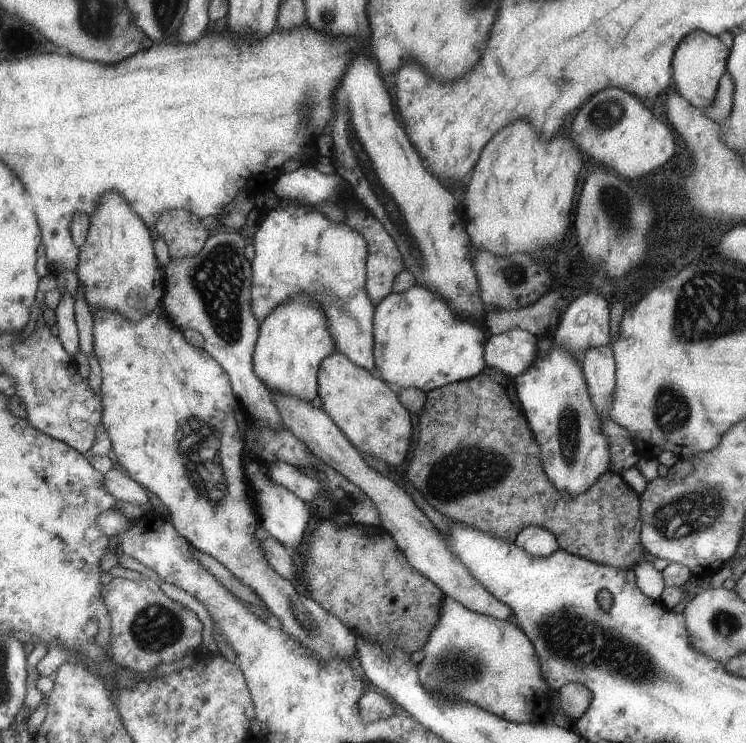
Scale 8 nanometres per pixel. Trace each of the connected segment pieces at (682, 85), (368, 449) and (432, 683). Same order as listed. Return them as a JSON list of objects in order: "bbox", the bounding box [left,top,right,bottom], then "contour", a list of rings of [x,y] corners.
[{"bbox":[672,30,729,109],"contour":[[[699,30],[691,32],[691,36],[683,36],[683,44],[675,48],[674,80],[672,81],[674,89],[697,109],[709,109],[714,104],[721,77],[727,72],[728,58],[729,50],[715,36]]]},{"bbox":[318,350,411,464],"contour":[[[335,350],[320,364],[318,394],[323,411],[332,418],[359,452],[379,458],[384,464],[401,464],[409,444],[411,422],[408,411],[398,400],[393,387],[383,380],[373,378],[368,371],[358,368],[347,356]]]},{"bbox":[418,596,549,723],"contour":[[[445,596],[440,609],[440,620],[428,637],[423,648],[424,656],[418,666],[421,668],[420,683],[428,690],[443,695],[446,699],[473,701],[486,712],[497,714],[511,723],[544,723],[549,717],[549,688],[542,678],[537,654],[529,638],[512,620],[499,621],[493,617],[479,615],[455,603]]]}]

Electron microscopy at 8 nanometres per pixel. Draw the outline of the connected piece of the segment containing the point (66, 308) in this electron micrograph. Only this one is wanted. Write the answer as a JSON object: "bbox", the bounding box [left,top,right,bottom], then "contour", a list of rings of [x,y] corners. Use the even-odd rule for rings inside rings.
{"bbox":[54,292,78,357],"contour":[[[63,292],[54,310],[56,315],[56,326],[58,330],[58,340],[62,342],[67,353],[73,357],[78,348],[78,329],[74,320],[74,299]]]}

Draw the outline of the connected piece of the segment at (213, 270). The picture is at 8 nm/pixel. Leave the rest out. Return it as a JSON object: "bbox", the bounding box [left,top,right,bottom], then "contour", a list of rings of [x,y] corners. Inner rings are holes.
{"bbox":[161,232,282,427],"contour":[[[217,232],[211,234],[205,240],[201,250],[193,255],[182,255],[181,257],[169,257],[167,263],[162,268],[165,274],[165,288],[161,304],[165,312],[178,329],[185,331],[192,329],[197,331],[204,339],[203,350],[210,354],[218,365],[225,370],[230,378],[230,386],[234,396],[242,401],[246,406],[247,413],[251,416],[255,427],[267,425],[268,427],[278,427],[282,424],[278,410],[275,409],[273,398],[270,396],[271,390],[258,378],[253,368],[253,344],[257,338],[257,330],[260,330],[257,317],[254,316],[251,306],[251,268],[249,262],[243,256],[243,234],[237,232]]]}

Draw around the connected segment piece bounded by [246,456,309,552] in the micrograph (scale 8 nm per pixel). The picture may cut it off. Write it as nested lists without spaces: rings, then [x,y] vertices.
[[[250,456],[246,461],[246,475],[251,473],[251,485],[254,492],[254,503],[257,504],[259,517],[262,518],[262,526],[269,537],[279,542],[288,551],[297,550],[299,542],[303,540],[303,532],[309,520],[309,510],[307,506],[295,497],[291,492],[286,492],[283,488],[269,483],[266,480],[267,468],[253,461]]]

